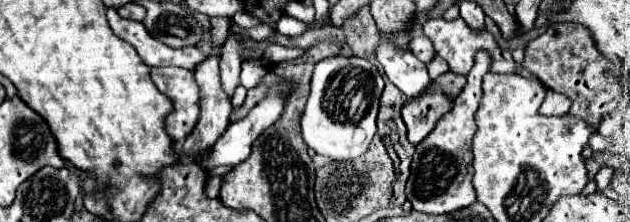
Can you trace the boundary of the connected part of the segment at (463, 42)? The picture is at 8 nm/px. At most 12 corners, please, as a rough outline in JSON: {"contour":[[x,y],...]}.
{"contour":[[461,17],[433,19],[423,35],[451,71],[467,75],[477,49],[495,53],[493,73],[517,73],[493,33],[473,31]]}

